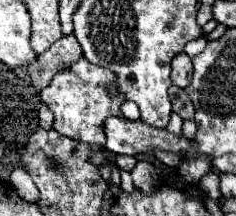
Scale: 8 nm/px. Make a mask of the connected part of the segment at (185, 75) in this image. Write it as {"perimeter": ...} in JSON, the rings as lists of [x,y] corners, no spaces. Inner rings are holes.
{"perimeter":[[[179,53],[173,61],[171,61],[171,81],[173,85],[185,89],[191,83],[191,75],[193,75],[193,65],[191,59],[185,53]]]}

